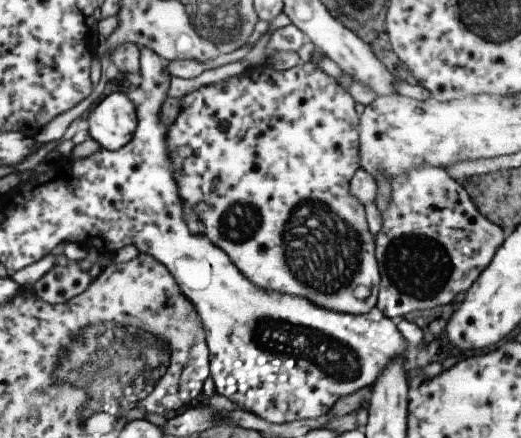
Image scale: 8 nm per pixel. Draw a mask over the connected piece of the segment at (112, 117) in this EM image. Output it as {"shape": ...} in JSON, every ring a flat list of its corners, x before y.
{"shape":[[123,90,99,102,87,121,91,138,109,151,119,150,131,142,139,123,136,108]]}

